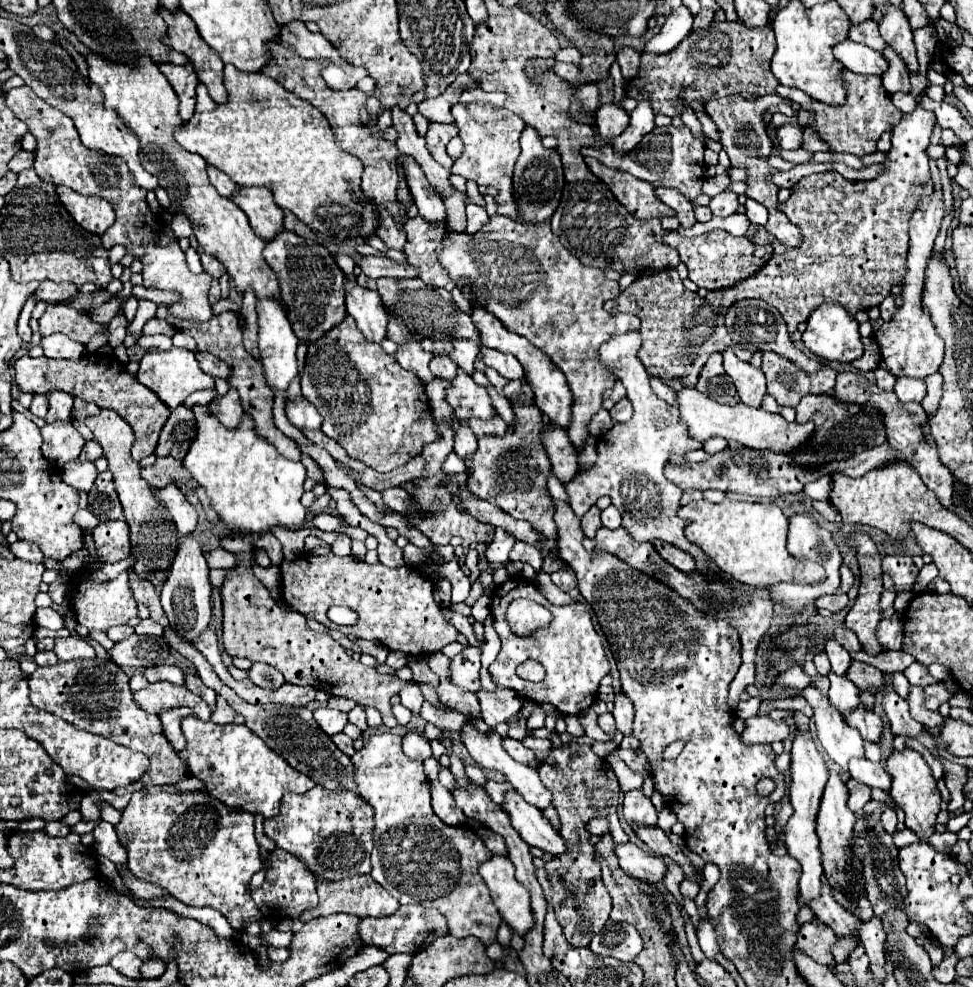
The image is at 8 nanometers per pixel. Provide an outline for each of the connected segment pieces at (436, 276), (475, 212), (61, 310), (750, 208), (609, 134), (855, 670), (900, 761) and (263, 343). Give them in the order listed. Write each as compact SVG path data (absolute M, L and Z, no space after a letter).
M421 217L407 219L405 223L407 231L407 243L403 247L403 253L407 257L407 263L419 271L419 279L429 287L441 287L451 291L455 283L449 279L447 271L441 267L437 253L443 247L443 229L431 227Z
M469 203L467 205L467 229L465 229L465 233L467 235L475 235L487 223L489 223L487 211L483 207L475 205L475 203Z
M49 305L45 315L39 319L39 331L41 335L51 335L51 333L65 333L69 339L79 341L87 345L91 335L99 333L105 329L105 325L93 323L87 313L81 313L73 307L65 305Z
M747 199L745 209L747 209L745 215L749 217L751 223L755 223L755 225L765 225L765 223L767 223L769 213L767 213L767 209L765 209L761 203L757 203L757 201L753 201L753 199Z
M611 103L611 105L603 105L597 109L595 123L597 123L597 133L605 141L611 141L623 133L623 129L629 123L629 115L625 109Z
M859 661L851 663L851 667L847 671L847 679L853 681L857 685L857 689L861 689L861 691L871 689L873 695L887 685L885 677L883 677L883 673L879 669L871 667L867 663L859 663Z
M905 749L903 753L893 751L891 757L887 759L887 773L893 779L889 795L895 801L895 805L905 811L907 829L911 829L915 835L919 835L921 841L927 841L935 833L935 823L937 823L935 819L939 813L939 803L941 803L941 795L937 791L929 765L921 757L921 753L913 751L913 749Z
M257 299L257 315L259 315L259 351L261 351L261 363L267 375L267 385L275 391L287 391L289 383L297 377L297 359L295 351L299 345L299 339L295 337L291 323L287 321L285 307L279 299Z

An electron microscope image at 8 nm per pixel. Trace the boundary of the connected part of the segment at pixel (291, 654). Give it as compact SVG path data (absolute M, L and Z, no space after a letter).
M231 535L221 539L219 547L223 547L225 551L235 551L235 555L239 555L239 567L227 571L223 587L221 587L221 597L223 597L223 647L227 651L227 655L231 657L247 657L249 661L263 661L273 665L275 669L279 669L285 677L287 683L293 685L309 685L315 689L321 689L329 695L337 695L337 697L347 697L353 699L359 705L367 705L367 707L375 707L381 717L383 717L383 725L393 729L397 727L397 719L391 713L391 697L397 695L407 683L401 681L397 675L381 675L371 667L365 667L361 661L355 661L353 657L347 655L347 651L329 635L329 633L317 633L313 631L307 624L307 619L293 611L293 609L285 609L281 607L265 589L265 585L253 575L251 571L251 561L253 561L253 539L249 535Z

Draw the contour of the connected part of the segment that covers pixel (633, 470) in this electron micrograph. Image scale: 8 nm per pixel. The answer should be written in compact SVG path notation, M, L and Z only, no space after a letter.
M625 333L611 337L605 341L599 349L600 359L608 368L608 371L615 373L621 383L627 389L627 397L633 403L633 417L627 423L615 423L611 431L607 431L603 437L599 437L597 443L597 461L591 467L591 471L579 473L569 485L567 493L571 499L571 509L575 515L581 519L595 503L599 497L609 495L613 505L621 511L623 523L621 527L635 539L635 541L649 541L653 543L655 539L669 543L673 547L679 547L687 551L697 565L697 571L705 577L719 577L721 571L699 547L687 541L683 527L687 525L677 511L681 509L681 489L673 485L665 475L663 475L663 465L669 461L669 455L679 453L685 455L687 451L701 449L703 443L697 439L691 439L687 435L687 427L683 427L683 421L679 419L679 409L671 407L669 403L661 401L651 385L649 385L649 375L643 367L643 363L637 359L641 347L641 335L635 333Z

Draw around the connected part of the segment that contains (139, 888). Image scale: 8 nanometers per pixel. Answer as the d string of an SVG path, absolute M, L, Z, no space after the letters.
M119 871L119 875L121 875L123 883L125 883L137 897L141 897L141 899L157 899L157 897L161 897L161 895L169 895L169 893L163 891L161 887L157 887L157 885L149 885L149 883L145 883L145 881L133 877L131 871L125 871L125 873Z

